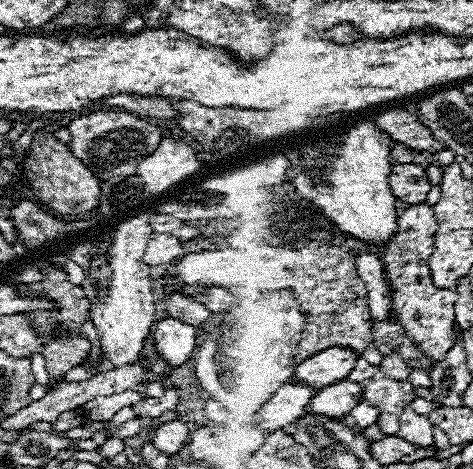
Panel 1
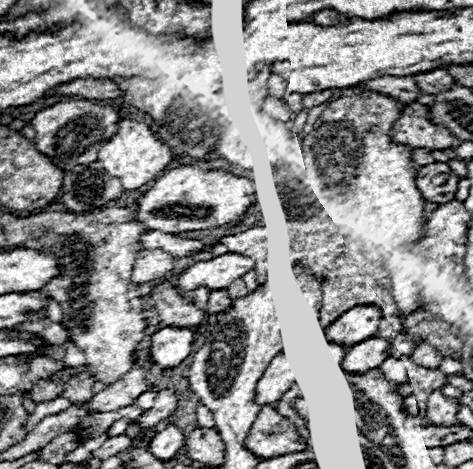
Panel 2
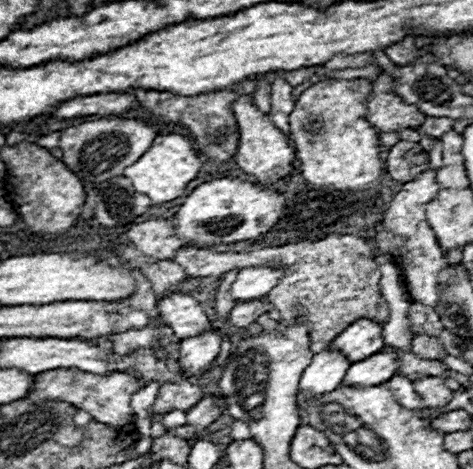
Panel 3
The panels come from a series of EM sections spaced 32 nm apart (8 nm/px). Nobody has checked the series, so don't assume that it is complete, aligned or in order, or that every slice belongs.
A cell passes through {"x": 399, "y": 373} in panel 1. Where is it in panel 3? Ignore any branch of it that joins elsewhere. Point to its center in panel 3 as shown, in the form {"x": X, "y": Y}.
{"x": 429, "y": 347}

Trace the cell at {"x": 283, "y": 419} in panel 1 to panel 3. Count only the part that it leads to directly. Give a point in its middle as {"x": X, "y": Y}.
{"x": 326, "y": 371}

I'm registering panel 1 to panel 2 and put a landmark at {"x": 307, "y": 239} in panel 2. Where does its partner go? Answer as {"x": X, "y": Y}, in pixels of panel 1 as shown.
{"x": 296, "y": 268}

